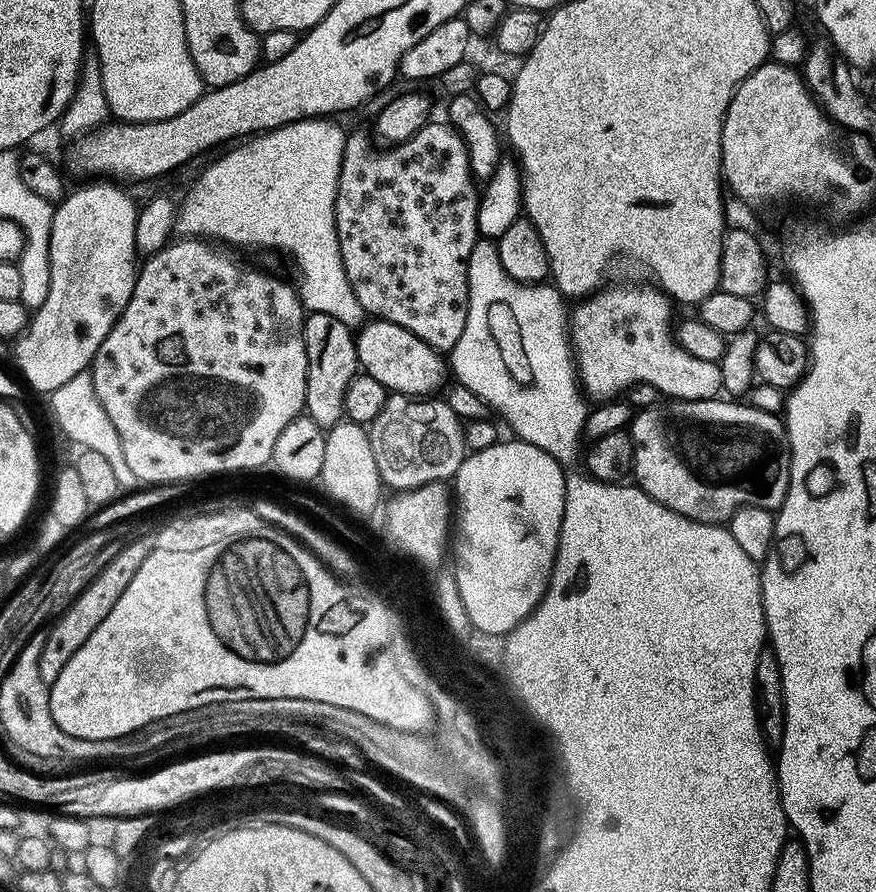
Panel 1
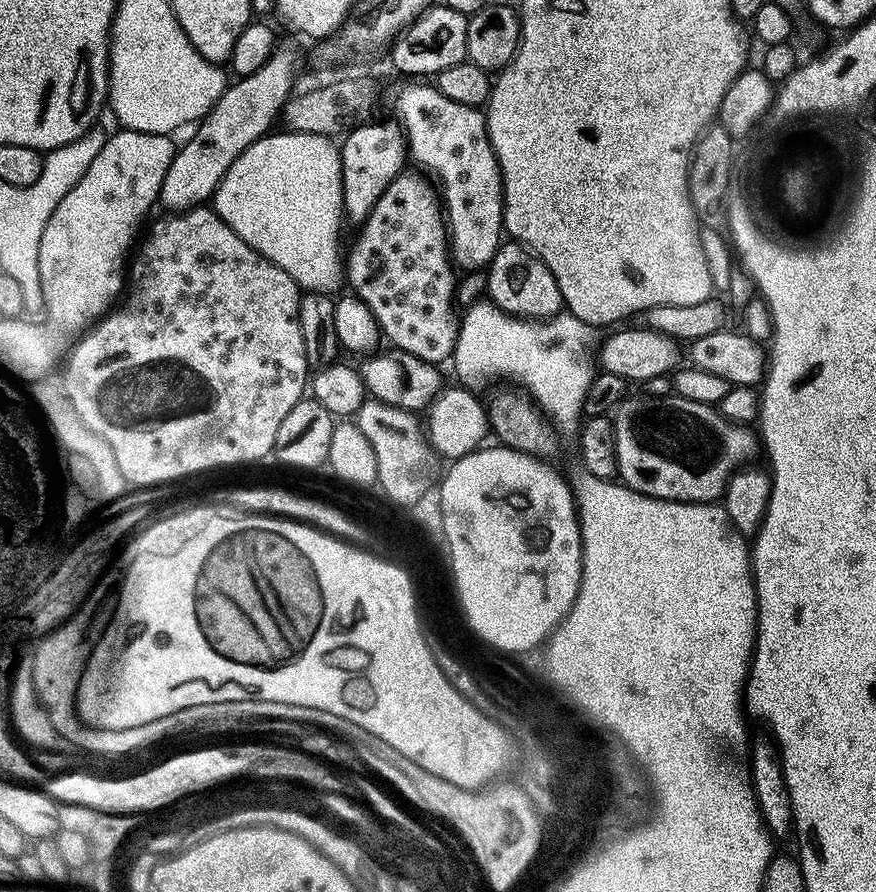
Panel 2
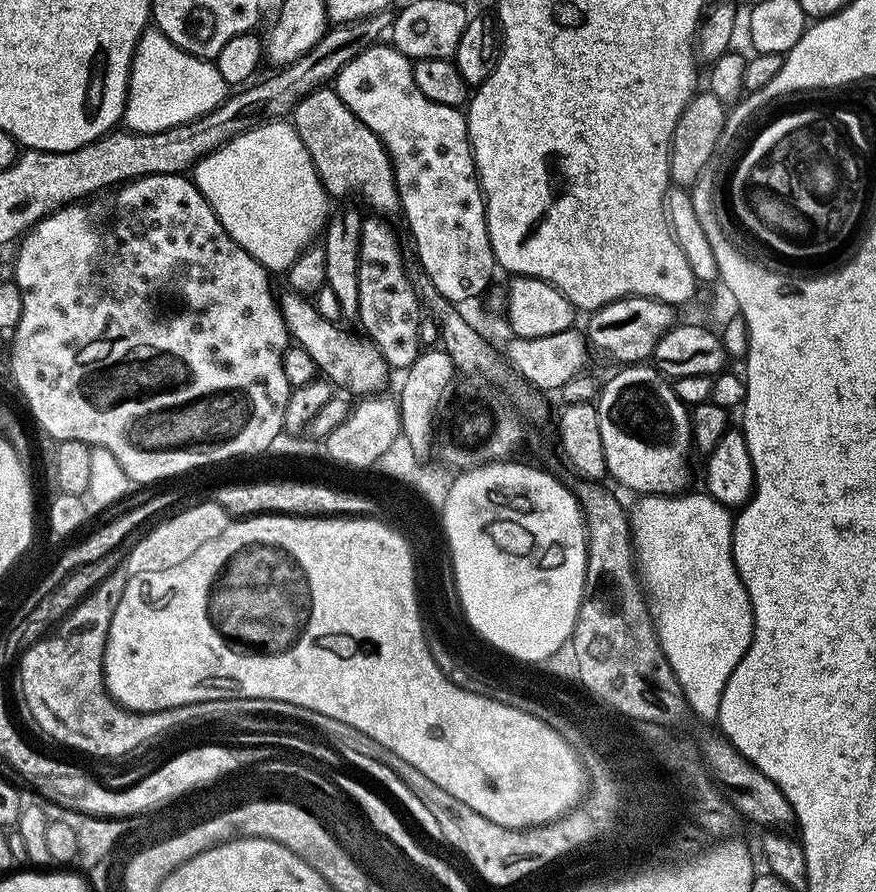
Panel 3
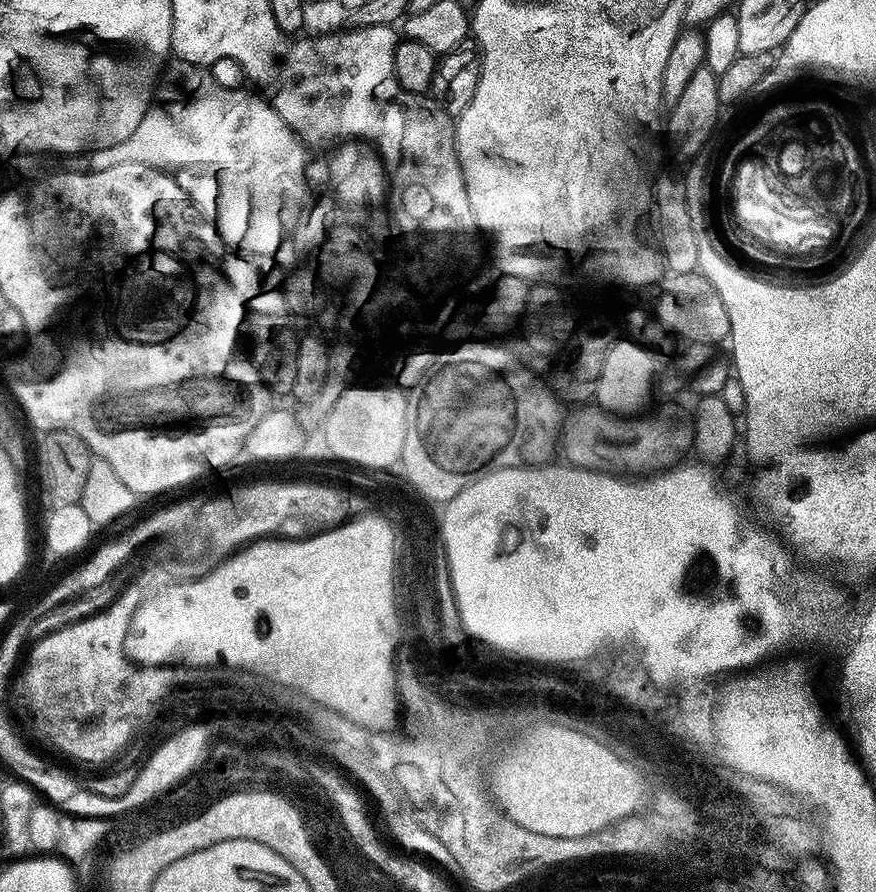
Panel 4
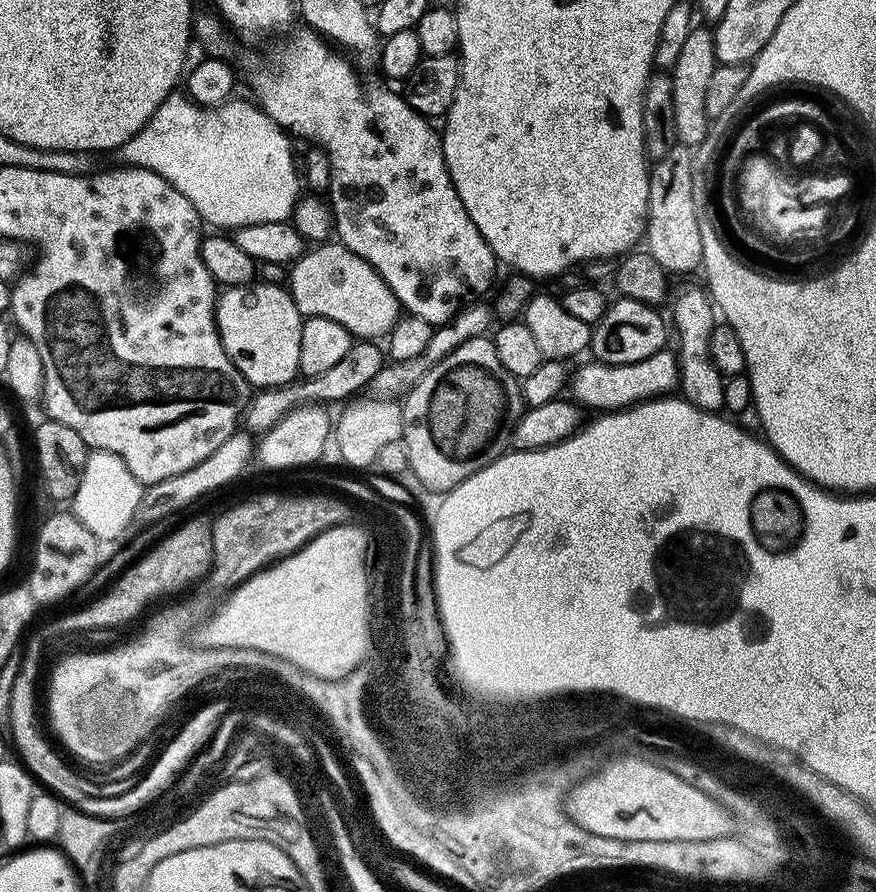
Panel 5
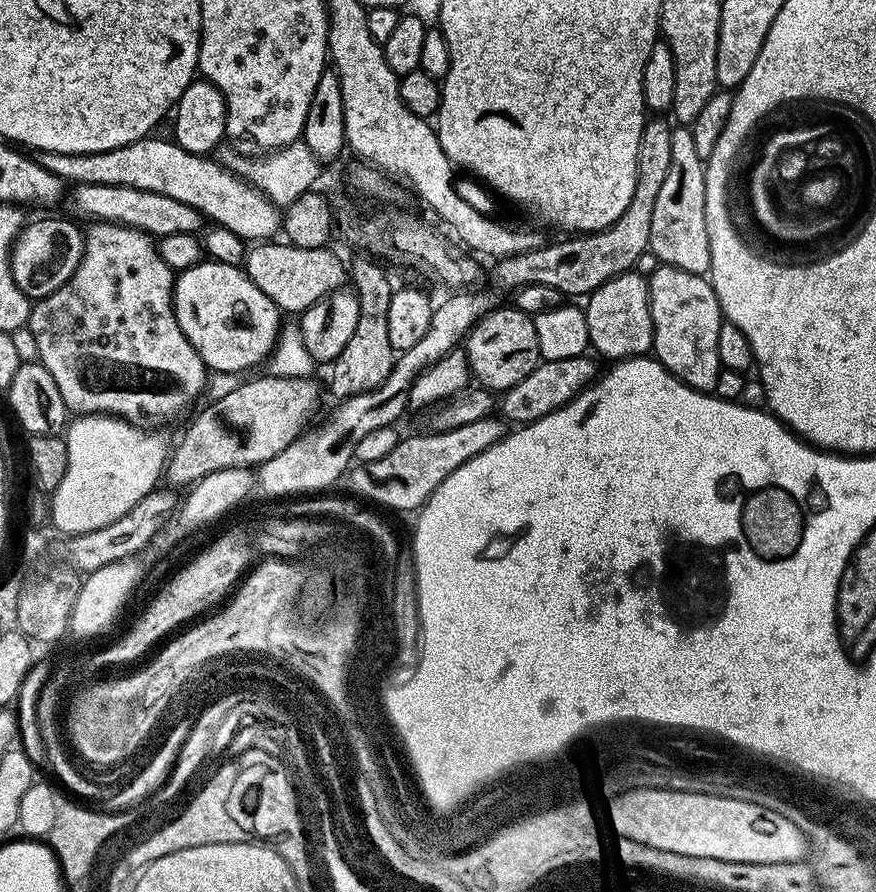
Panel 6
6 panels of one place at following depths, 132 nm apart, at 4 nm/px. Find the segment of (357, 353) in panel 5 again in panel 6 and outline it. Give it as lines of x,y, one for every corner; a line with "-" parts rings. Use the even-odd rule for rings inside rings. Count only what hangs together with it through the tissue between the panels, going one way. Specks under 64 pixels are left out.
263,374
258,378
254,378
252,380
241,381
237,387
229,392
228,395
224,396
222,399
218,399
216,401
211,401
208,404
208,407
205,408
192,422
189,426
188,430
183,434
180,442
176,442
171,454
169,455
169,459
167,461
167,465
165,467
164,476
169,485
173,487
179,488
178,486
190,486
197,481
199,481
202,477
205,477
206,474
213,473
214,470
222,470
222,469
234,469
234,468
244,468
244,467
257,467
259,465
264,464
266,461
269,461
270,458
276,457
278,453
281,453
282,450
286,448
286,446
290,445
302,434
302,431
309,425
308,420
311,418
320,398
320,388
314,382
315,379
311,377
302,378
302,377
280,377
280,376
272,376
269,374

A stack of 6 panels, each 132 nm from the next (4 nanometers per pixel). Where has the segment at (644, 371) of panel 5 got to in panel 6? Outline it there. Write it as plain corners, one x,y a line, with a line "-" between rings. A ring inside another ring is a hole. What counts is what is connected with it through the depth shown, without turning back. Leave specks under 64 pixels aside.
585,354
578,358
558,358
557,360
541,360
538,367
530,370
522,382
509,388
498,400
498,412
509,425
523,426
532,424
538,418
558,410
566,402
570,402
597,379
598,367
591,360
591,355

